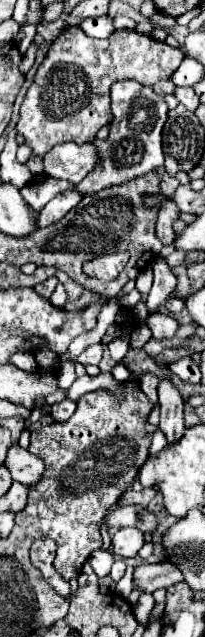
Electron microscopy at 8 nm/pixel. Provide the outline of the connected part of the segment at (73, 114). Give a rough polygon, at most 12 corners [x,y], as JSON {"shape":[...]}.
{"shape":[[64,29],[16,131],[38,157],[112,121],[110,87],[170,79],[182,49]]}

